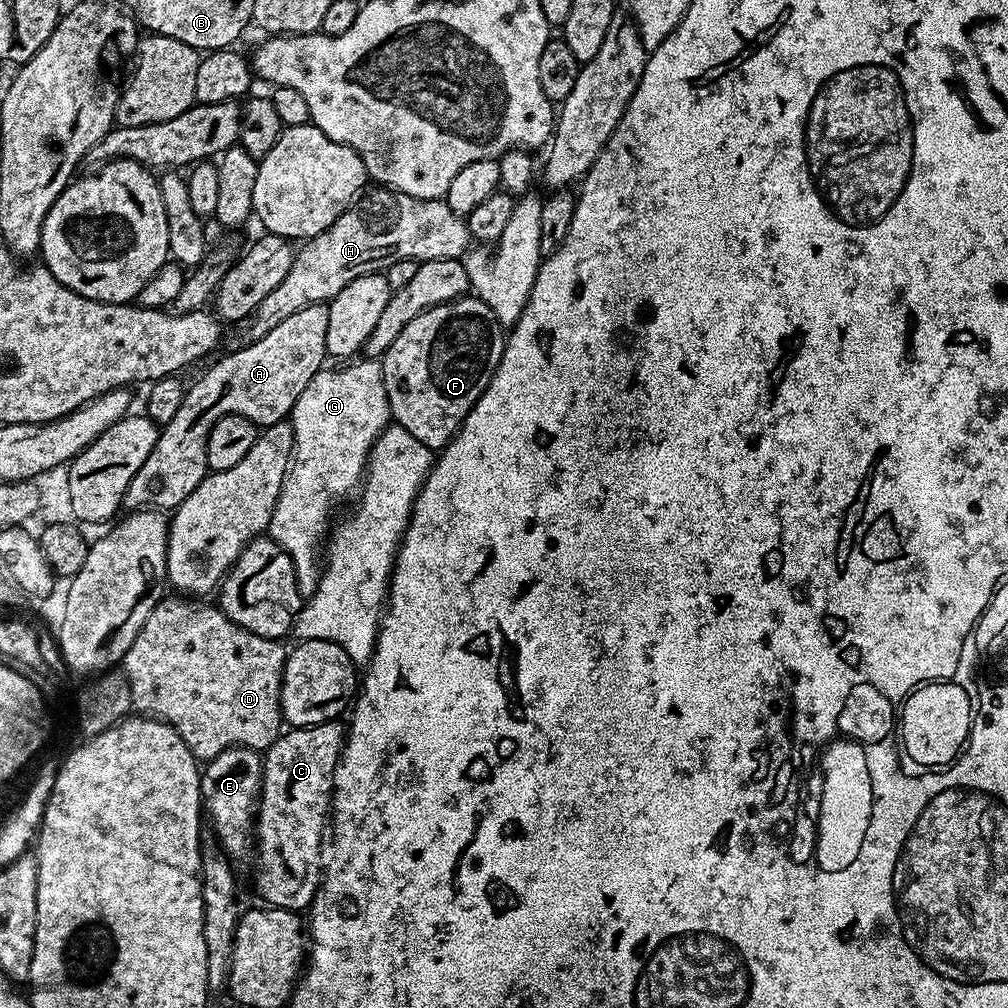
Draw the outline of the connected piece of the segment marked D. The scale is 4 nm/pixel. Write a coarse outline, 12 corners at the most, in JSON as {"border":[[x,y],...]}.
{"border":[[165,595],[122,661],[197,761],[282,734],[289,649]]}

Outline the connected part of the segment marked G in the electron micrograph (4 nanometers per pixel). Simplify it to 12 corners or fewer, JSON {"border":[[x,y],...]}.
{"border":[[383,363],[310,378],[267,535],[304,598],[392,414]]}

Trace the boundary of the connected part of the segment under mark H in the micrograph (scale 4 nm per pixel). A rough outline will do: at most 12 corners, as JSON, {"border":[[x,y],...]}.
{"border":[[372,186],[296,248],[233,349],[396,260],[461,259],[447,199]]}

